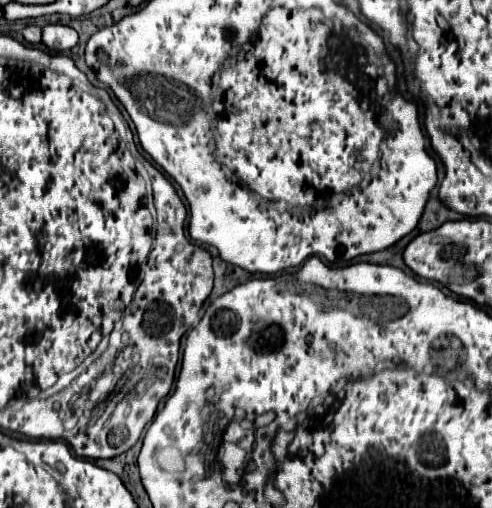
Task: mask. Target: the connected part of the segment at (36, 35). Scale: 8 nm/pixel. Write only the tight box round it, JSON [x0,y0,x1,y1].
[22,26,42,44]

